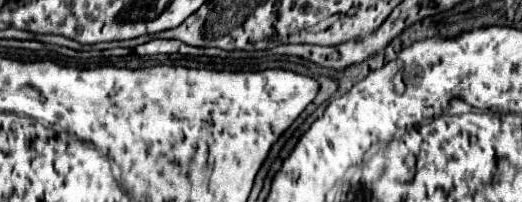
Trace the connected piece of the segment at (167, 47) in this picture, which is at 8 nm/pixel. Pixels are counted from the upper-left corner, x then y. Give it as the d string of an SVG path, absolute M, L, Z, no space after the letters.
M153 39L149 43L143 43L135 49L137 55L155 55L155 53L187 53L187 55L197 55L195 47L189 47L181 41L175 39Z

